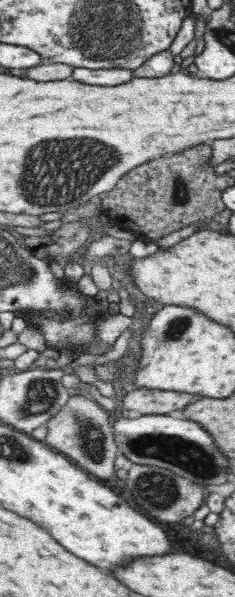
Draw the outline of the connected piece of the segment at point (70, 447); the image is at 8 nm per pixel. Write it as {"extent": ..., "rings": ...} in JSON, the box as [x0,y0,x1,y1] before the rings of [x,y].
{"extent":[43,394,119,481],"rings":[[[81,394],[71,395],[61,409],[47,420],[47,434],[43,441],[94,478],[105,481],[116,474],[113,461],[119,452],[109,424],[109,415],[110,412],[95,401]]]}

